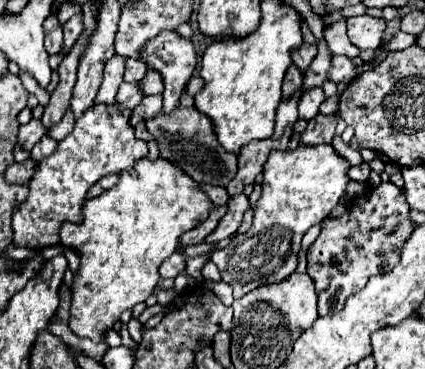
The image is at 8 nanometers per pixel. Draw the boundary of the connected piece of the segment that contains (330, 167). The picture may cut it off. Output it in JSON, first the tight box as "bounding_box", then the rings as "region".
{"bounding_box":[211,144,351,298],"region":[[[299,144],[295,150],[273,150],[269,154],[269,160],[265,162],[265,168],[263,168],[263,194],[255,208],[253,226],[245,234],[235,236],[227,248],[221,248],[221,250],[217,248],[211,252],[211,260],[221,270],[223,282],[233,286],[235,298],[241,298],[247,292],[251,292],[263,284],[281,282],[289,274],[295,272],[297,252],[301,250],[303,234],[313,224],[319,224],[321,220],[325,220],[331,214],[331,210],[339,204],[339,200],[345,194],[347,184],[349,184],[349,176],[347,176],[349,168],[351,168],[351,164],[343,156],[339,156],[331,144],[317,144],[317,146]]]}

